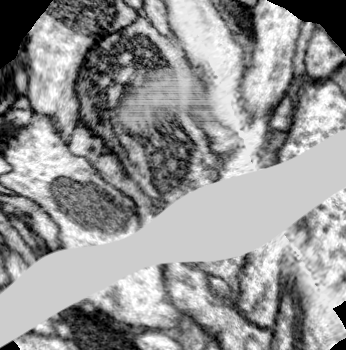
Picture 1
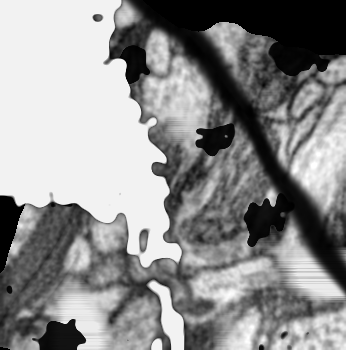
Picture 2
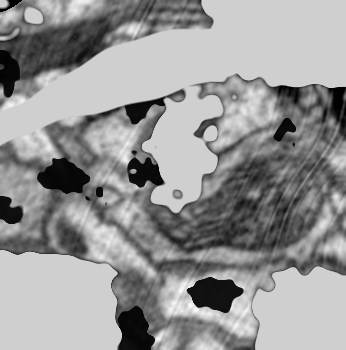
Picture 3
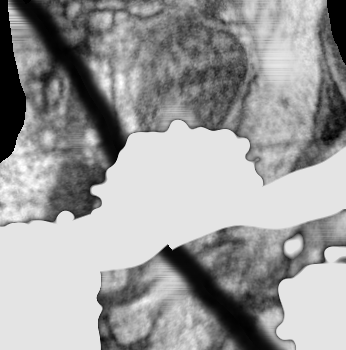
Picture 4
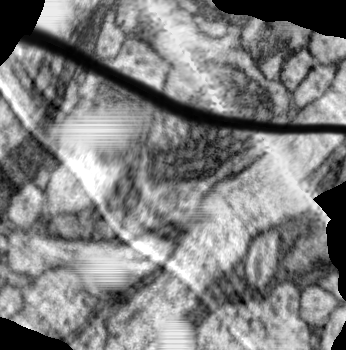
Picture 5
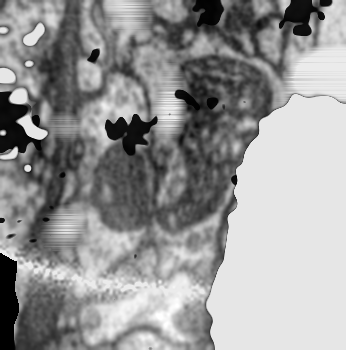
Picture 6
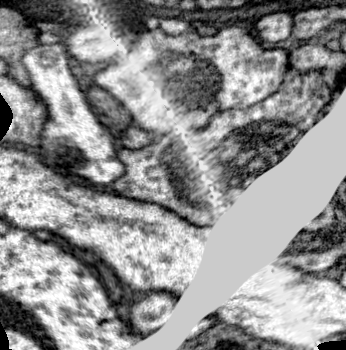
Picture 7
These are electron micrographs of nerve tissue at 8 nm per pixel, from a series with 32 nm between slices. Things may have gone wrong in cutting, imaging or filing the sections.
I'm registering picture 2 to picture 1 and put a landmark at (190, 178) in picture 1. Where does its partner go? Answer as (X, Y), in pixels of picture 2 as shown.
(212, 248)

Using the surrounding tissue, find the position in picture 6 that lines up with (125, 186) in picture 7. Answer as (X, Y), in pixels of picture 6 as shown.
(199, 273)

